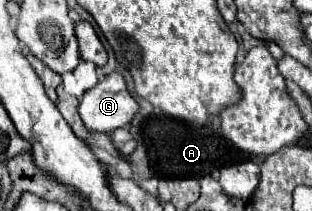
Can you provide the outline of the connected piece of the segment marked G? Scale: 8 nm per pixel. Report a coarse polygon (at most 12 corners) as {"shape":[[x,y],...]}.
{"shape":[[108,74],[78,106],[90,132],[114,132],[138,104]]}

